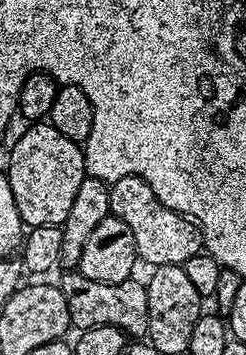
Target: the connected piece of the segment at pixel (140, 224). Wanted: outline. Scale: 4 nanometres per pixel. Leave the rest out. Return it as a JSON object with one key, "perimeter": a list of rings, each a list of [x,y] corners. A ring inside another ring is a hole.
{"perimeter":[[[123,176],[123,180],[115,180],[109,187],[111,192],[112,217],[123,220],[127,228],[131,228],[131,236],[135,236],[135,248],[138,259],[149,268],[159,266],[184,266],[191,256],[202,253],[205,241],[201,229],[191,218],[185,218],[179,212],[171,212],[167,204],[159,204],[159,196],[151,192],[151,184],[139,176]]]}

